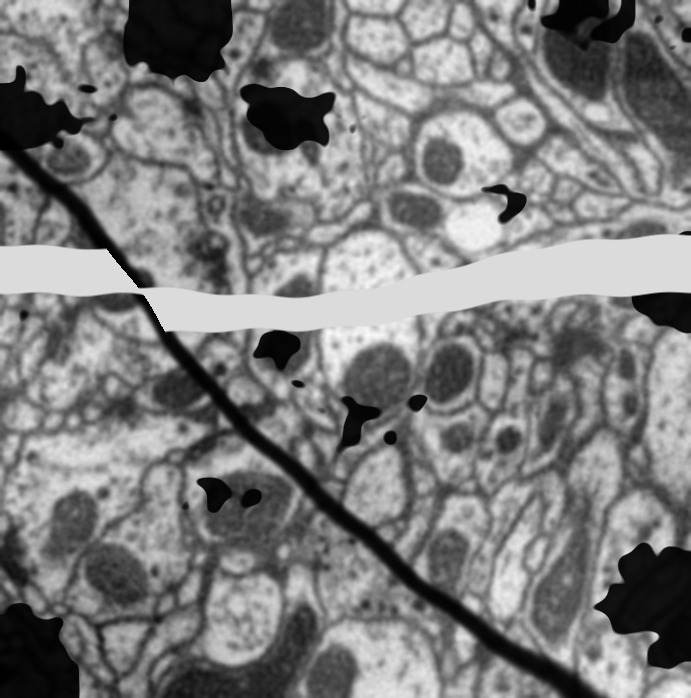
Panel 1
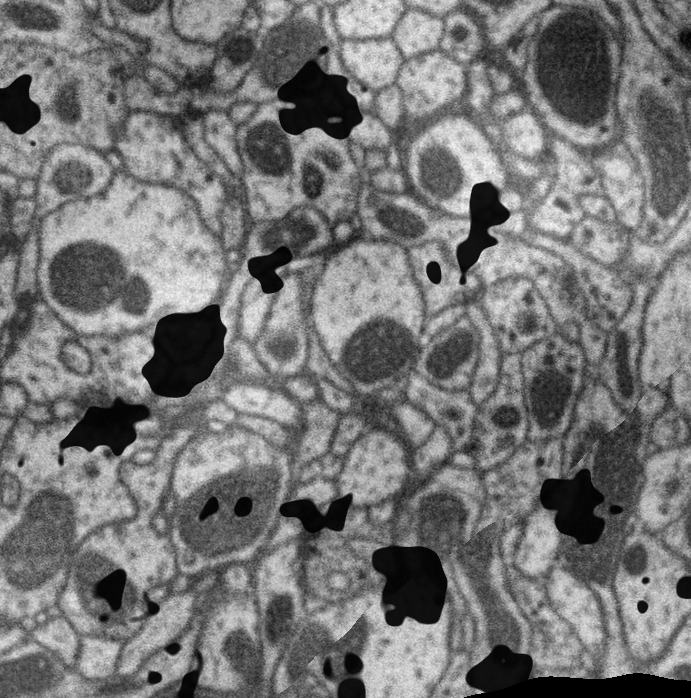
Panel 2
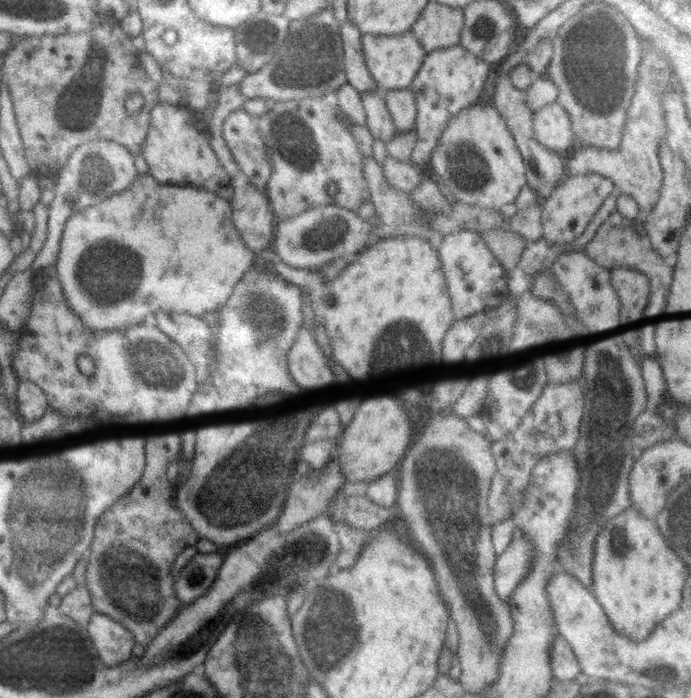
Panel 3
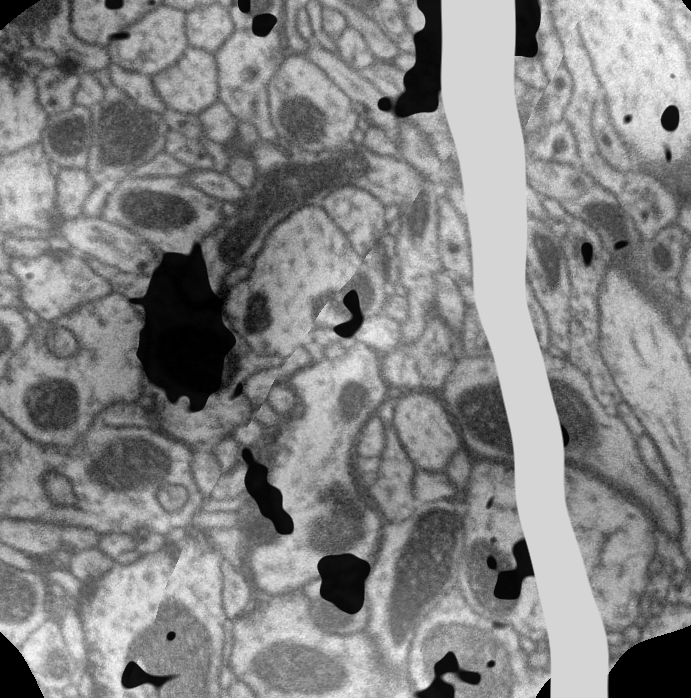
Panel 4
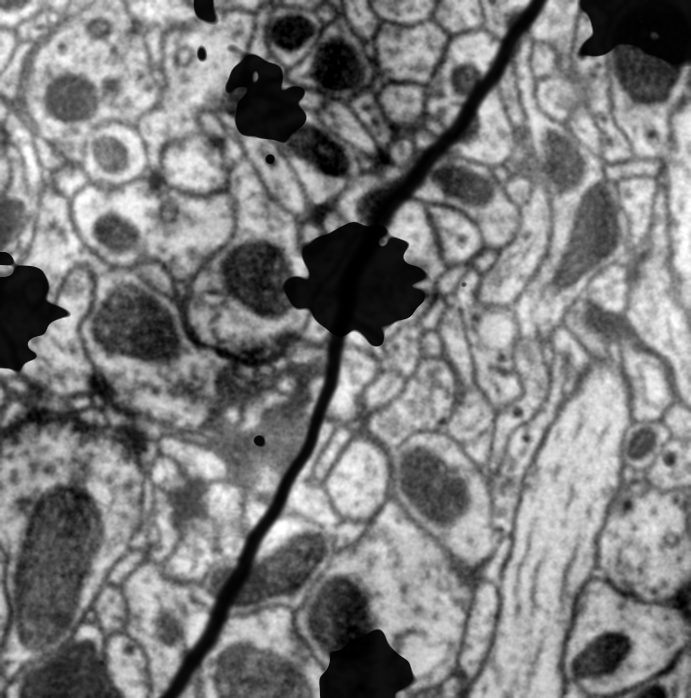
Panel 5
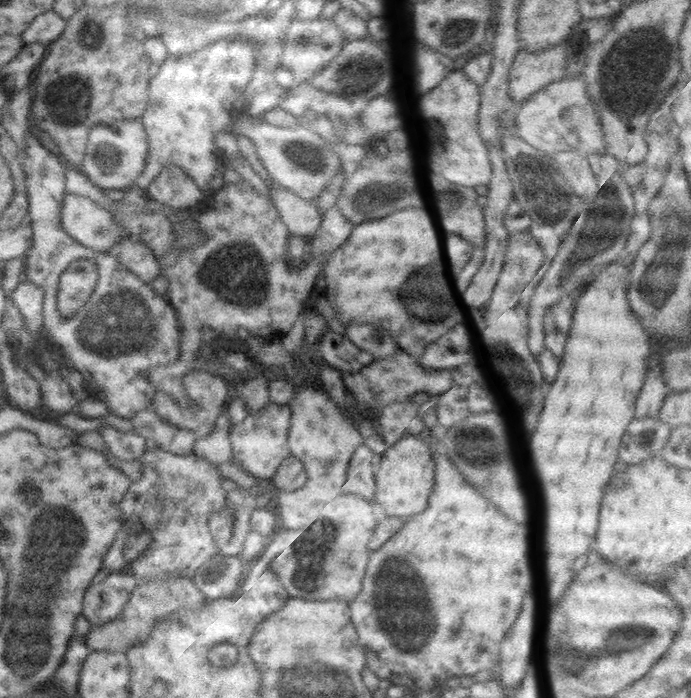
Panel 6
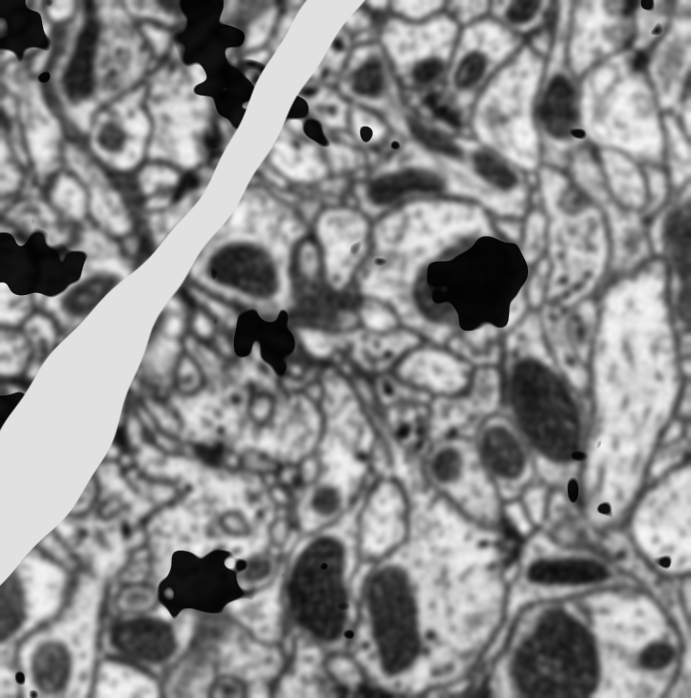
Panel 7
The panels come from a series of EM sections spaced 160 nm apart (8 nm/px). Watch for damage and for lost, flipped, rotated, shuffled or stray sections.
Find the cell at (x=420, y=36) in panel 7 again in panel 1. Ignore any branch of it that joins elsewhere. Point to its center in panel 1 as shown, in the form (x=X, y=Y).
(x=379, y=40)

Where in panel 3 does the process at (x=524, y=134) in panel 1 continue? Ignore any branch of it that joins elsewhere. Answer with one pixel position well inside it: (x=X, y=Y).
(x=554, y=127)

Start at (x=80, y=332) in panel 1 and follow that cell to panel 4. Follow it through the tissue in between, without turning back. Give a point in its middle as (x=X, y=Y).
(x=115, y=475)

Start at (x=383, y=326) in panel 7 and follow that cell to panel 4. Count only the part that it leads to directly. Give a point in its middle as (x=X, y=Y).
(x=382, y=333)

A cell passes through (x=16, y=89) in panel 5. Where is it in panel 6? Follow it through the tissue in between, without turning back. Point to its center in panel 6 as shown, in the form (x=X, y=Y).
(x=15, y=76)

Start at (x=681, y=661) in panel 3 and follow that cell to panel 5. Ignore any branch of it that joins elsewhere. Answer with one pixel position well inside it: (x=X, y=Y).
(x=617, y=642)

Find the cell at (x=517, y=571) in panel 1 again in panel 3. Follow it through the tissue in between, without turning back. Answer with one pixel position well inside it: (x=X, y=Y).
(x=511, y=567)

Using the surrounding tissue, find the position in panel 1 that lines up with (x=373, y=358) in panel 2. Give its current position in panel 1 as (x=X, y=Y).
(x=377, y=380)

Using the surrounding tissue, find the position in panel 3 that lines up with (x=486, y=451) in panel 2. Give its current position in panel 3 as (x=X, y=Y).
(x=496, y=412)

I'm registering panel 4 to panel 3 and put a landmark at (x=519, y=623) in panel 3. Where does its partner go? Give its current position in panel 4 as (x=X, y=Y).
(x=687, y=478)

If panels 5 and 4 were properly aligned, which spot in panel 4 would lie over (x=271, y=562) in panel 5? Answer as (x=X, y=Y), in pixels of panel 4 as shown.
(x=420, y=556)

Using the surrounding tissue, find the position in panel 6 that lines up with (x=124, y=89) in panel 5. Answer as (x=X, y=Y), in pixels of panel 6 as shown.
(x=116, y=99)

